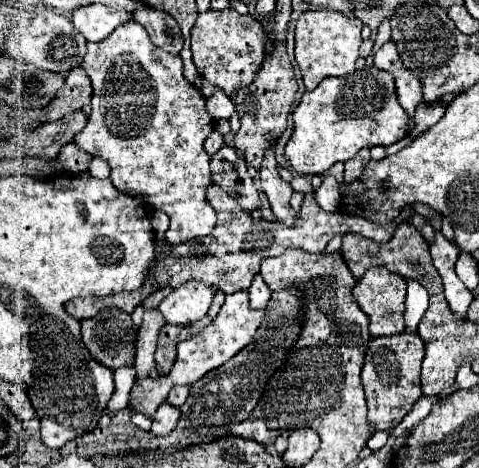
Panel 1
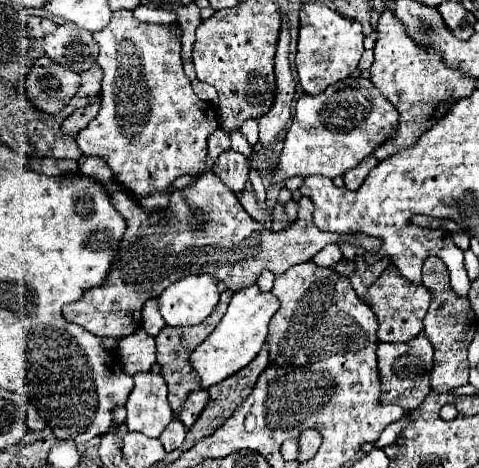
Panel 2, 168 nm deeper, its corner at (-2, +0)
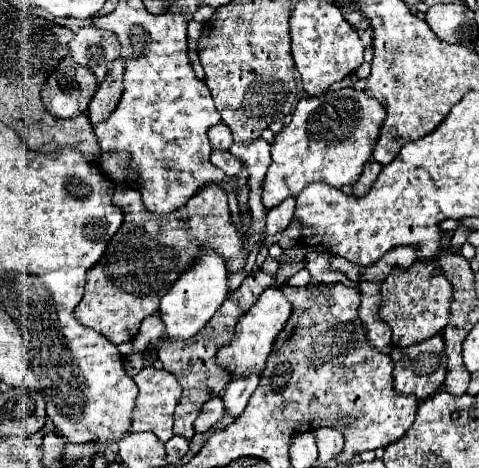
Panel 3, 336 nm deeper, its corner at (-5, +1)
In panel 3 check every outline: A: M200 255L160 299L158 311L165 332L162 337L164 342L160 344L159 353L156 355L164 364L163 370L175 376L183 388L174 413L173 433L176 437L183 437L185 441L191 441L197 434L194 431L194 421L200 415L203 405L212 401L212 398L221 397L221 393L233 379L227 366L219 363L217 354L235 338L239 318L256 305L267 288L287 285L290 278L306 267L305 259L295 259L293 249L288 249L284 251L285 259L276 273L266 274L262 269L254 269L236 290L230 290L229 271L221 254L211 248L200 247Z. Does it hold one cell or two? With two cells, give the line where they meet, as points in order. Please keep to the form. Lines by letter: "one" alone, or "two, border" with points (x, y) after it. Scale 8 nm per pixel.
A: two, border (231, 290), (215, 314), (196, 335), (187, 340), (164, 340)

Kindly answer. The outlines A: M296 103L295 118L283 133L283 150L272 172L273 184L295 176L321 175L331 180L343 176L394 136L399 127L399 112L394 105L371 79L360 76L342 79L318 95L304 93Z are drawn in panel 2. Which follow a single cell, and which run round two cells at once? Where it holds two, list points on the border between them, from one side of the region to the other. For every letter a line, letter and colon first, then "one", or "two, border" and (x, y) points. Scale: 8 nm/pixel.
A: one

